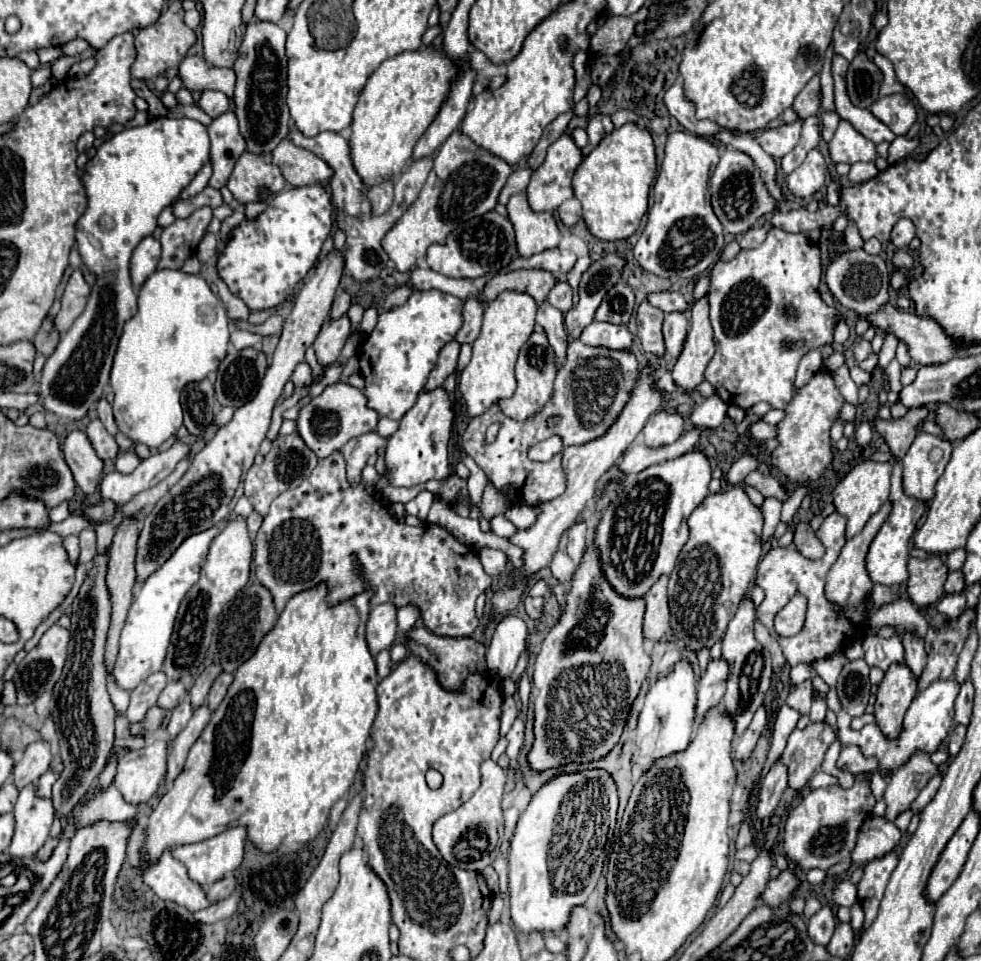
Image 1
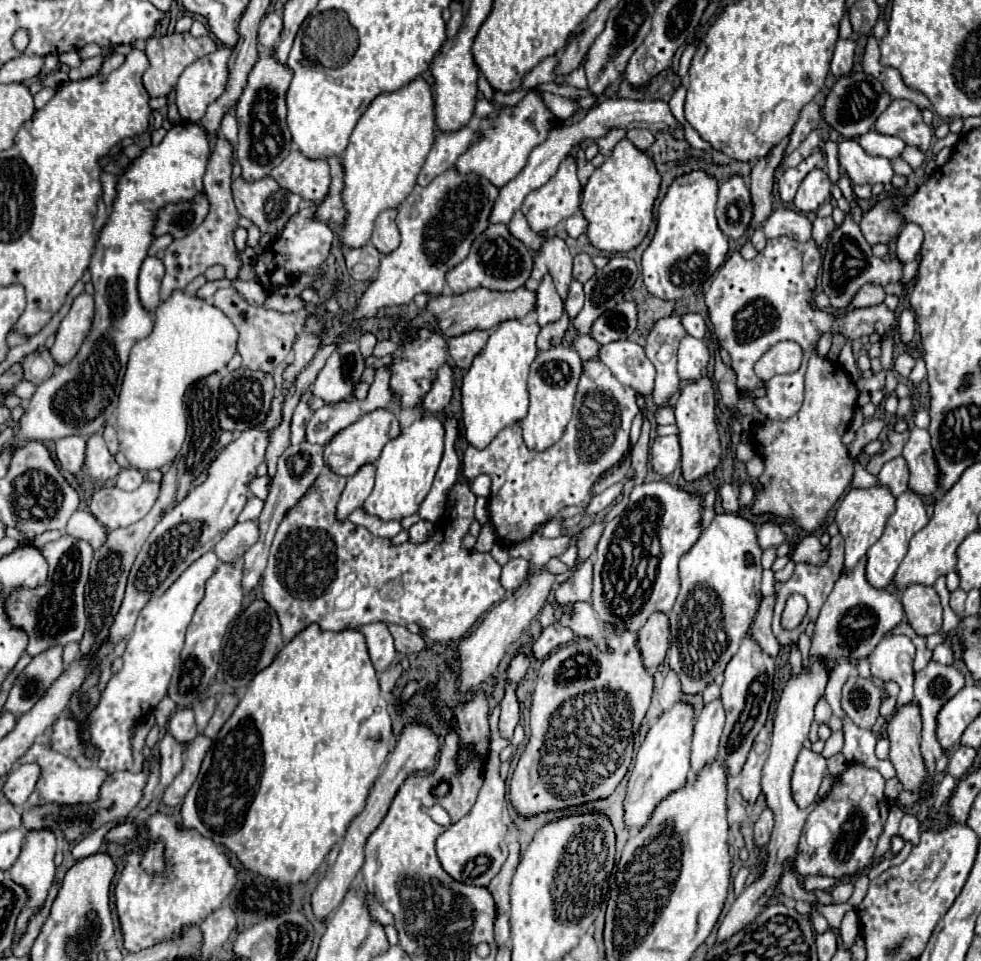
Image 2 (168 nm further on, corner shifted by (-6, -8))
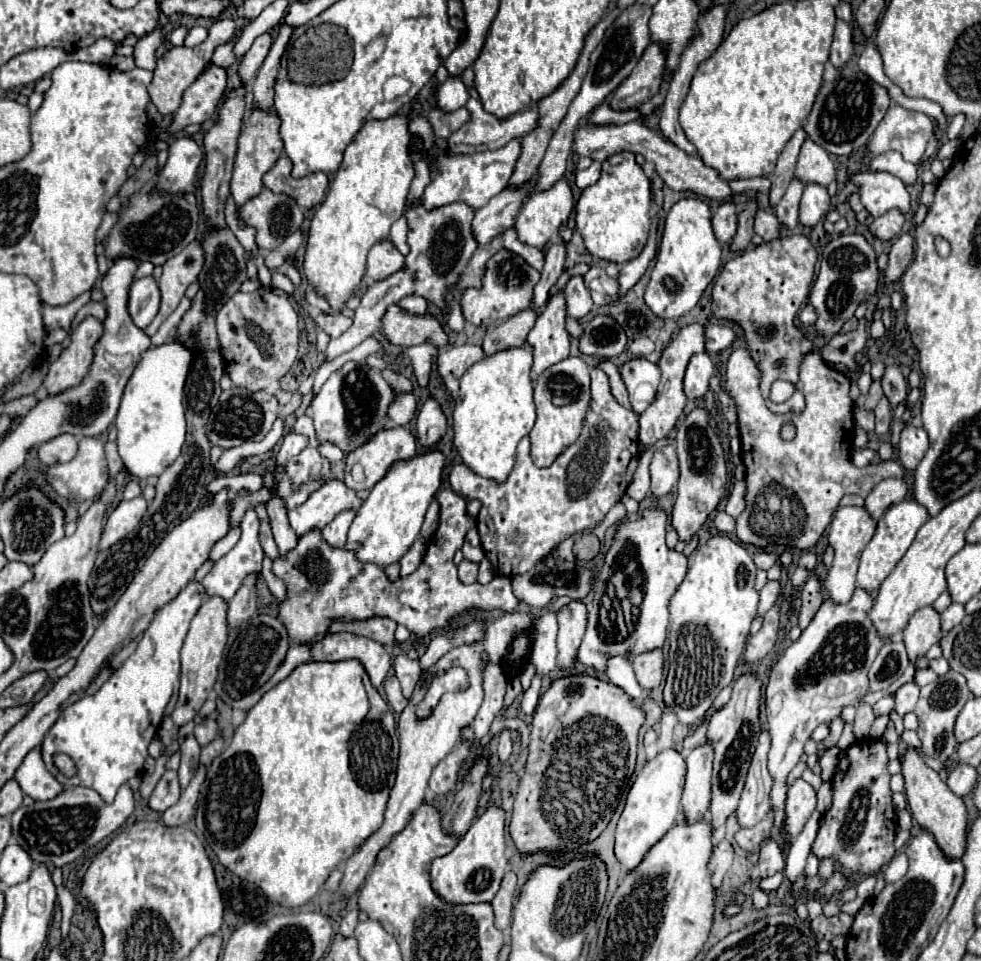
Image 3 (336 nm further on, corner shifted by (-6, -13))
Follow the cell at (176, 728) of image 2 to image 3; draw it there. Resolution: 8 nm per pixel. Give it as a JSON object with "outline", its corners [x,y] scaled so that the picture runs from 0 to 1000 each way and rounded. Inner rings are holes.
{"outline":[[[192,764],[188,768],[188,772],[183,774],[183,799],[181,799],[181,805],[183,805],[183,818],[192,818],[194,810],[196,810],[196,801],[204,789],[204,774],[200,772],[198,764]]]}

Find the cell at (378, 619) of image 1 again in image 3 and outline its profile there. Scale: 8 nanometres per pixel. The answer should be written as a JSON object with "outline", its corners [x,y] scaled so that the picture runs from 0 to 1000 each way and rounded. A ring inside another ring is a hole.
{"outline":[[[347,658],[338,660],[330,666],[326,666],[322,672],[318,672],[318,687],[351,687],[351,685],[365,685],[377,708],[379,714],[387,714],[398,697],[398,678],[393,672],[389,672],[383,666],[357,660],[357,658]]]}

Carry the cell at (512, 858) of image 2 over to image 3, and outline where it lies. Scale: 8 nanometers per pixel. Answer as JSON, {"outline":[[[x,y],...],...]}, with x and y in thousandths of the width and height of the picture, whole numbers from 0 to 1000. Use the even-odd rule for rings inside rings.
{"outline":[[[516,907],[514,916],[510,920],[510,926],[502,937],[508,968],[516,968],[520,964],[522,943],[524,943],[524,928],[526,928],[526,912],[524,912],[524,907]]]}

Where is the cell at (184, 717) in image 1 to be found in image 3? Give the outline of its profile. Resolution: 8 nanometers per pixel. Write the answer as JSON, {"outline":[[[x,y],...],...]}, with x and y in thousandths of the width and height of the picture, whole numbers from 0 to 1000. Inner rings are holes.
{"outline":[[[169,801],[163,814],[159,816],[151,837],[153,841],[167,845],[171,839],[179,837],[179,830],[183,828],[183,816],[181,816],[181,803],[179,801]]]}

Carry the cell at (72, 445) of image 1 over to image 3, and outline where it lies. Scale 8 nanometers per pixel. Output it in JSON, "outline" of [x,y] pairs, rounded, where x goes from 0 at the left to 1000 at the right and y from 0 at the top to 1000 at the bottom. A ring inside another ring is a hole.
{"outline":[[[61,452],[39,464],[39,475],[45,485],[55,485],[59,481],[71,481],[80,470],[80,458],[73,452]]]}

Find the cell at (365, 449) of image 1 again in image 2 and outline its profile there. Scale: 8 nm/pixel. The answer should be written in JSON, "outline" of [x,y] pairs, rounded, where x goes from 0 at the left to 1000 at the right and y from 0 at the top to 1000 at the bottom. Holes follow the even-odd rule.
{"outline":[[[371,484],[363,494],[359,494],[353,501],[353,507],[347,515],[347,521],[343,525],[343,540],[345,542],[353,542],[355,536],[365,530],[373,517],[377,515],[379,507],[381,507],[381,484]]]}

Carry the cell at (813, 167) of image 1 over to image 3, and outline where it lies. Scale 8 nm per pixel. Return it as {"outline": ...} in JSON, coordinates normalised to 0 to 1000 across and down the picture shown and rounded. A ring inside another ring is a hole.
{"outline":[[[822,191],[815,208],[815,231],[820,235],[832,235],[846,219],[846,202],[836,191]]]}

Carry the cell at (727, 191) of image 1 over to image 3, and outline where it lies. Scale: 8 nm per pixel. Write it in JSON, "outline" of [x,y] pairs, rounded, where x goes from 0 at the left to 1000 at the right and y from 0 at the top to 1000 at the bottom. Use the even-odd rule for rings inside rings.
{"outline":[[[740,208],[732,214],[732,219],[726,225],[726,237],[734,252],[746,252],[752,237],[752,223],[750,212],[746,208]]]}

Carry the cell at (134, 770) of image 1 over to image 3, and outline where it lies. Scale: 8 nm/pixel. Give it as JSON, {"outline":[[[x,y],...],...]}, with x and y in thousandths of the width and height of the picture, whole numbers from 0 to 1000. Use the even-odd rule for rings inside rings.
{"outline":[[[124,816],[116,835],[108,837],[102,826],[94,820],[77,818],[59,826],[49,835],[35,835],[33,839],[20,839],[12,847],[12,870],[31,889],[35,897],[51,897],[55,901],[65,901],[92,880],[120,866],[130,849],[137,845],[137,824],[130,816]]]}

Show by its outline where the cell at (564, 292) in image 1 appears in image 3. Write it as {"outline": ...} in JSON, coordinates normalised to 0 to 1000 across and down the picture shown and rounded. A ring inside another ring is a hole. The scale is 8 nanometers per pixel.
{"outline":[[[583,287],[581,293],[575,300],[577,304],[577,314],[579,314],[579,329],[585,333],[595,331],[601,323],[603,323],[603,310],[601,310],[601,302],[595,298],[593,287]]]}

